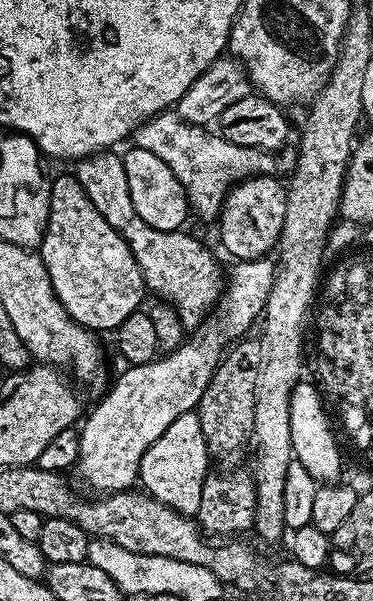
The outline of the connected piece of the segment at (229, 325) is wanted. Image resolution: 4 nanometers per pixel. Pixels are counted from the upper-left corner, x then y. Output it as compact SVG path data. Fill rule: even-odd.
M268 257L255 258L252 260L241 260L236 263L233 275L228 275L227 285L221 295L219 305L214 313L210 314L200 326L196 327L183 341L177 350L170 354L158 357L147 364L138 366L130 365L117 378L117 383L110 385L100 395L97 407L88 414L80 423L79 433L79 456L75 467L75 474L78 474L87 485L90 491L98 495L117 494L120 490L130 489L138 481L141 473L141 461L151 444L175 424L175 420L184 414L191 414L197 410L200 401L203 399L203 392L206 392L208 384L211 383L212 374L222 362L227 351L238 340L244 339L253 321L260 319L265 313L267 298L273 287L273 276L275 273L274 263Z

